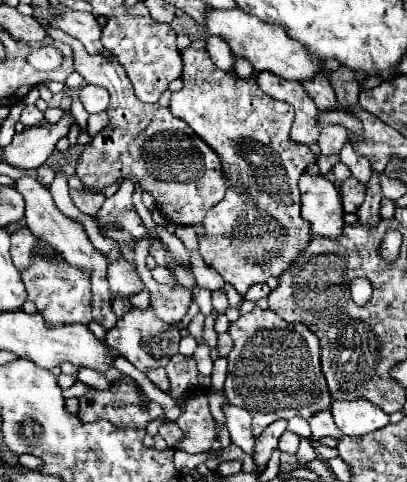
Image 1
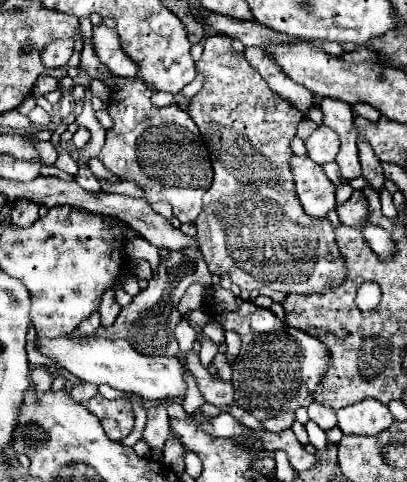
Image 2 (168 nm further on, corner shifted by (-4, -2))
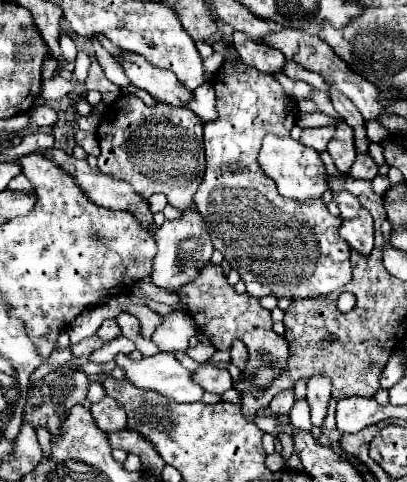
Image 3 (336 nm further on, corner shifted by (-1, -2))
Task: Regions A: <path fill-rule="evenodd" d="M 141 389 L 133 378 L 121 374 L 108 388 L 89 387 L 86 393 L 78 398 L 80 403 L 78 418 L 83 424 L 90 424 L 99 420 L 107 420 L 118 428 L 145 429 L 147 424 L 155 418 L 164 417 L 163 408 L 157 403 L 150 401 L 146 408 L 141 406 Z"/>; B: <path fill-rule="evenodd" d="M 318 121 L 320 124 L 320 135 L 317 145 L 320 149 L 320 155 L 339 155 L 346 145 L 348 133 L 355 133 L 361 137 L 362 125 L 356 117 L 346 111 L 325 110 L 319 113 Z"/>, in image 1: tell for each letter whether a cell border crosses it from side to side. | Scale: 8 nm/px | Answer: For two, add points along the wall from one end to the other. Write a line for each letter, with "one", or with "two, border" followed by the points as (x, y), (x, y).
A: one
B: two, border (320, 129), (328, 123), (337, 123), (342, 125), (348, 132)

